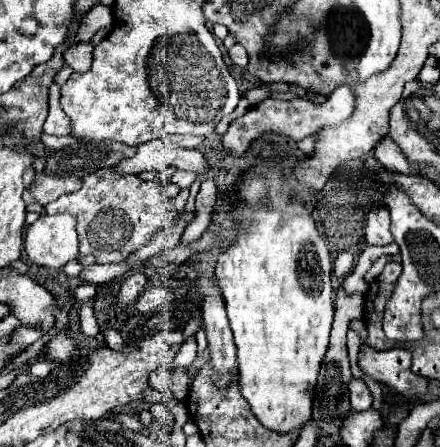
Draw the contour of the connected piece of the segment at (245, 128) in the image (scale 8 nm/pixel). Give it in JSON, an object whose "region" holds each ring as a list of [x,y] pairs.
{"region":[[[339,86],[339,90],[335,90],[323,104],[313,104],[307,98],[295,98],[289,102],[267,98],[267,100],[251,106],[241,118],[235,118],[229,124],[227,132],[221,136],[221,148],[223,148],[223,152],[227,152],[231,156],[243,156],[249,150],[251,142],[263,138],[265,134],[281,134],[293,142],[299,142],[305,136],[319,132],[323,126],[335,126],[335,124],[343,122],[343,118],[351,116],[353,100],[355,98],[353,98],[349,86]]]}

